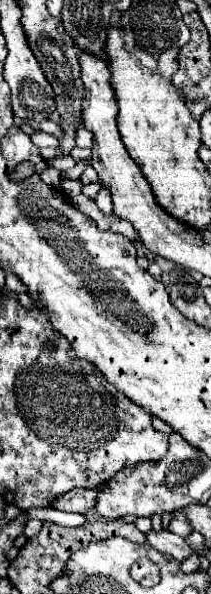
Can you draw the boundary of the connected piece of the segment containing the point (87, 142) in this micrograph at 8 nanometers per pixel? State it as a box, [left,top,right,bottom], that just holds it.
[75,127,93,149]

